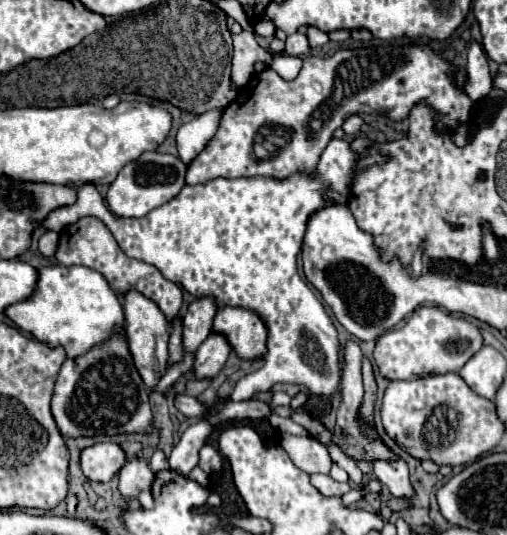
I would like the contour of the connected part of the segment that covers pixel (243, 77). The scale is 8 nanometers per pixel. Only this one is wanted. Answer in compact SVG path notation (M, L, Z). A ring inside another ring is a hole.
M241 31L239 35L233 35L233 83L235 85L247 85L253 77L253 63L255 61L271 61L271 55L261 49L255 41L253 31Z

